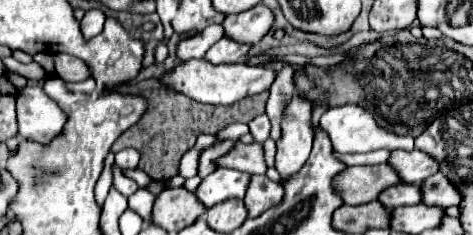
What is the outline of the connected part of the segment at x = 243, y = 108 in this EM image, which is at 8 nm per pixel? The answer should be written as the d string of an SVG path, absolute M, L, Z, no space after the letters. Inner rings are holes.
M149 78L141 82L133 82L123 88L125 92L145 96L149 102L147 114L131 126L125 134L119 136L119 140L113 144L115 152L131 146L141 152L139 168L145 170L153 180L169 180L177 176L179 172L179 160L181 156L195 144L199 134L215 134L225 126L233 122L251 122L255 116L265 112L267 104L267 92L257 94L253 98L245 98L231 106L214 106L198 103L187 96L177 93L173 88L161 88L159 78ZM171 96L171 98L165 98ZM211 106L211 109L210 109Z

